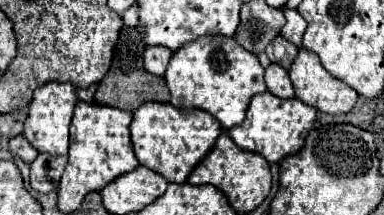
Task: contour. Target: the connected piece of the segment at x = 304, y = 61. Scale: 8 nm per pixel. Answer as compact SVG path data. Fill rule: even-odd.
M299 49L289 75L295 87L295 97L323 113L347 113L357 101L357 91L329 75L313 51Z

